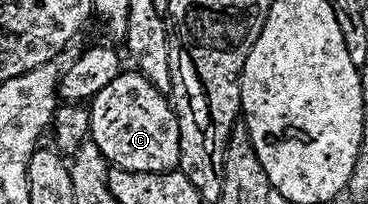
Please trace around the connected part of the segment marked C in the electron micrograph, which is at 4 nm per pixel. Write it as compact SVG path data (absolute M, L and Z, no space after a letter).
M123 70L88 105L88 139L114 168L172 172L179 165L179 122L166 93L136 70Z

